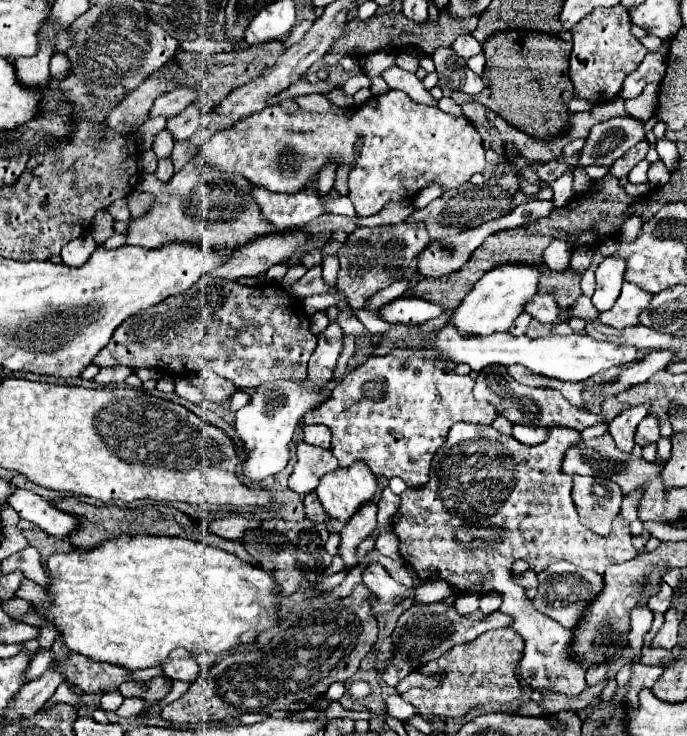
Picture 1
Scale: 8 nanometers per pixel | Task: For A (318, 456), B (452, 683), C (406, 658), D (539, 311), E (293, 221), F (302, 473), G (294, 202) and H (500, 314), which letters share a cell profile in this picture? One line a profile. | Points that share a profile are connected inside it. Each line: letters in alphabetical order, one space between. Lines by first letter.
A F
B
C
D
E G
H

